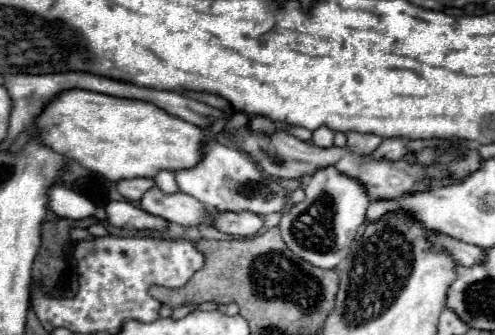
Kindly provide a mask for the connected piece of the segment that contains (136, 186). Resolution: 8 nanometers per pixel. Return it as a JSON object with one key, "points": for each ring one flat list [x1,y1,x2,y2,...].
{"points":[[126,179,118,183,118,191,122,197,126,197,128,201,140,201,142,195,152,189,156,183,154,179]]}

